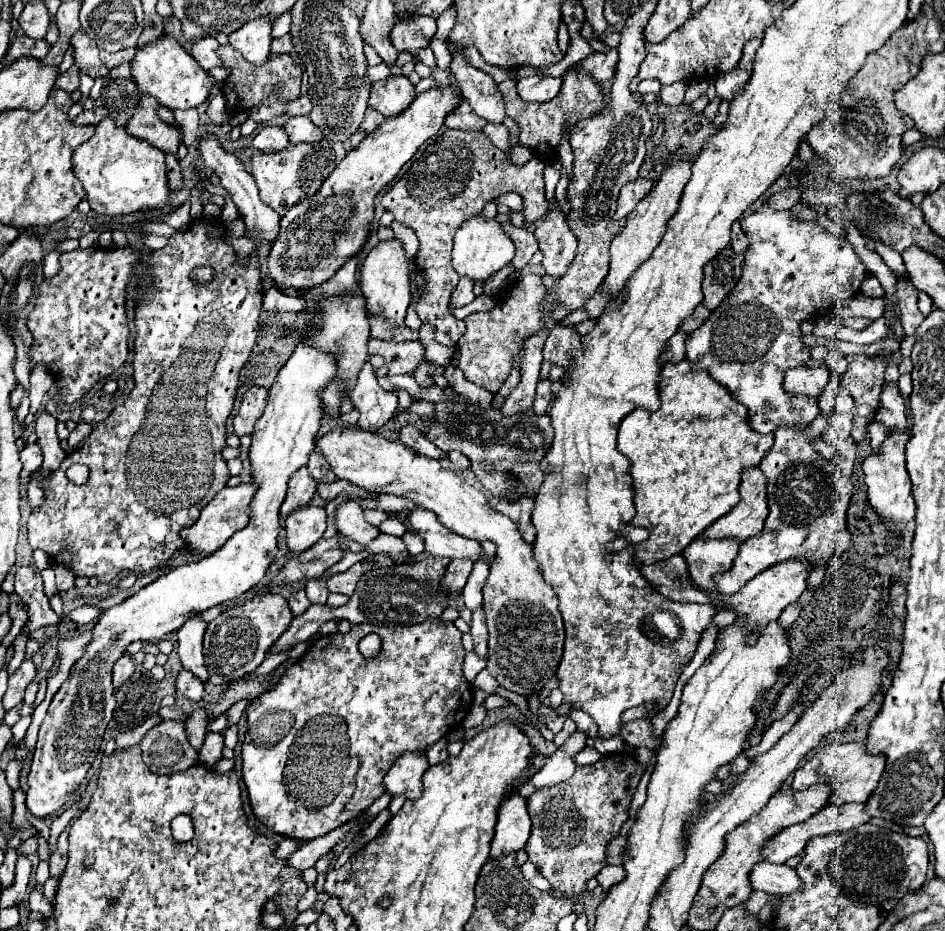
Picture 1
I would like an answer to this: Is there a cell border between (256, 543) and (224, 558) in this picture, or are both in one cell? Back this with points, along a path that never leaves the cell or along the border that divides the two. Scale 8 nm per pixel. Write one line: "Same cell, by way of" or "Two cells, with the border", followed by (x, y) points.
Same cell, by way of (227, 564)

